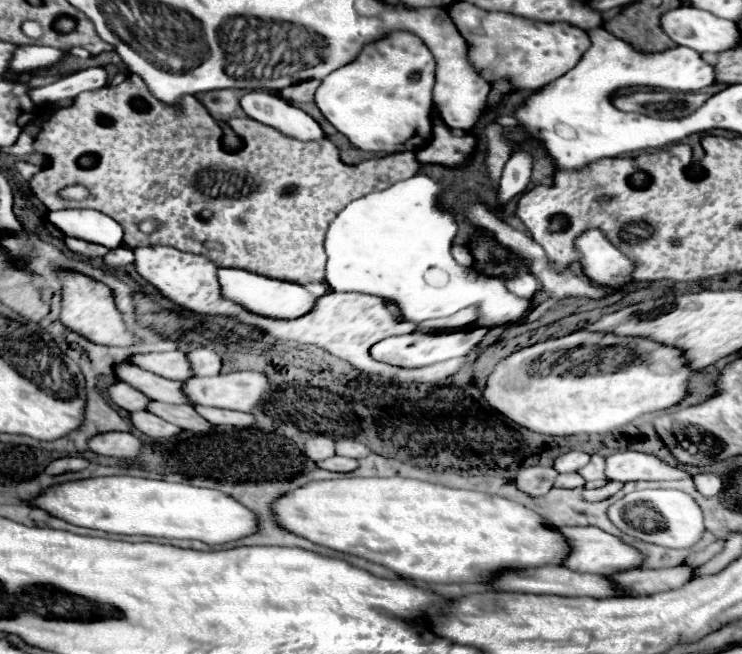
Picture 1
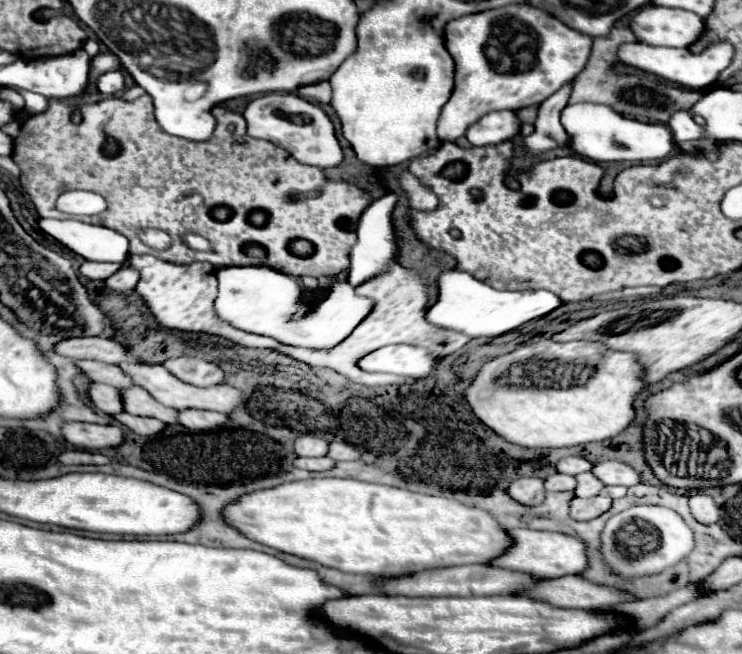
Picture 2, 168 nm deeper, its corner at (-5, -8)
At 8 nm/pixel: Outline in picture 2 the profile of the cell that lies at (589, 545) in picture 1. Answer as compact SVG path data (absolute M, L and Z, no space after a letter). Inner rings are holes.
M510 528L506 532L508 536L512 536L512 544L502 556L498 556L498 560L490 560L490 566L526 572L538 578L546 578L546 576L558 578L566 574L578 574L586 568L588 558L584 552L584 542L574 536L566 536L558 532L538 532L538 530L528 530L528 528Z

